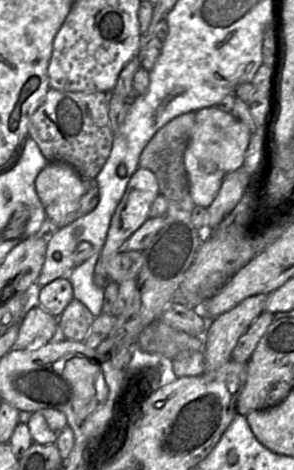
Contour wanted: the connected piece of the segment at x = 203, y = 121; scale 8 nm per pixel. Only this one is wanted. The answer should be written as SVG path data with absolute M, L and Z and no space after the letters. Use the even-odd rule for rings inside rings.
M217 107L196 111L195 124L183 161L188 175L190 195L197 206L207 208L216 197L226 174L243 166L252 132L231 113Z

